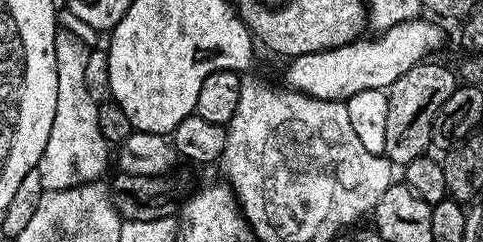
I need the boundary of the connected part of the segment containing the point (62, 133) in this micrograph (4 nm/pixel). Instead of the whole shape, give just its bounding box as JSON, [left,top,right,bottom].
[36,29,111,191]

